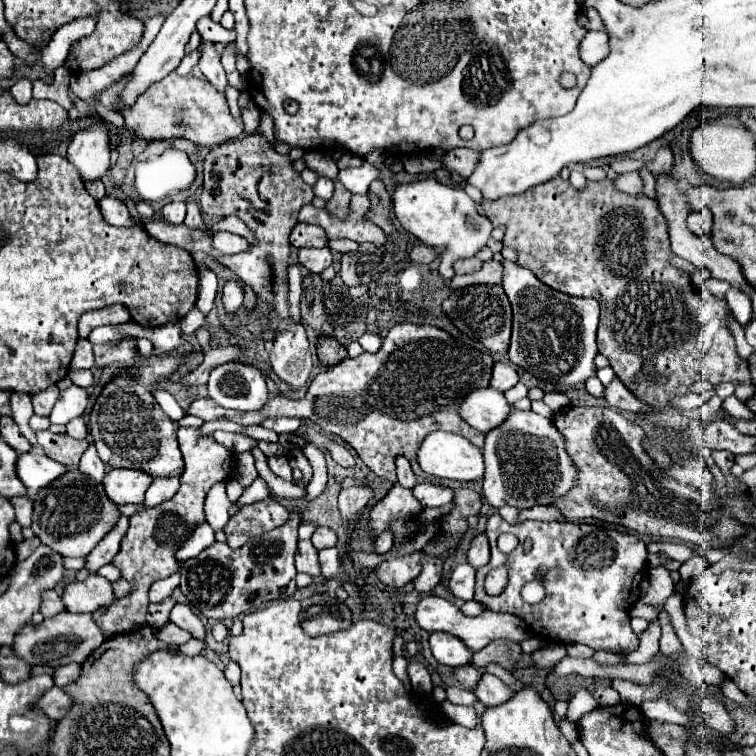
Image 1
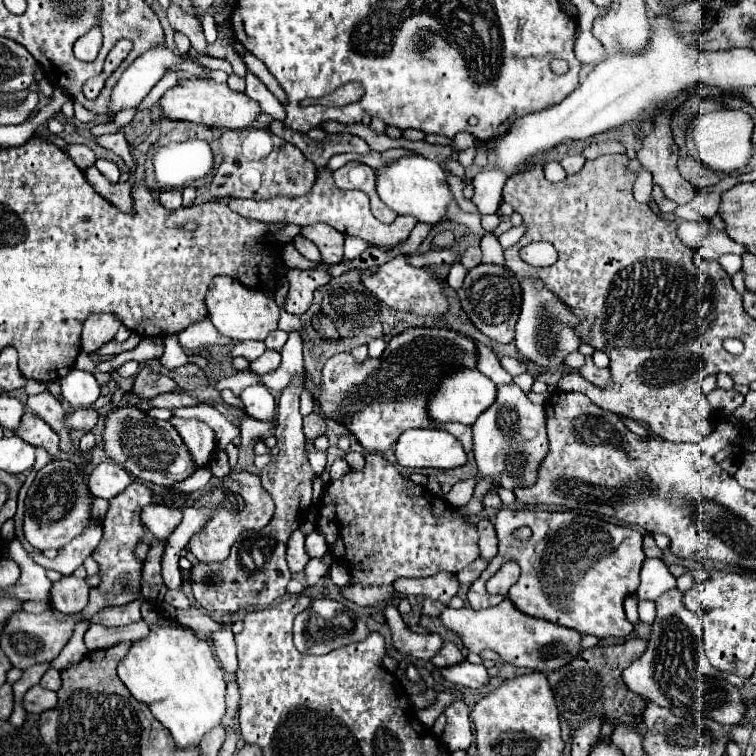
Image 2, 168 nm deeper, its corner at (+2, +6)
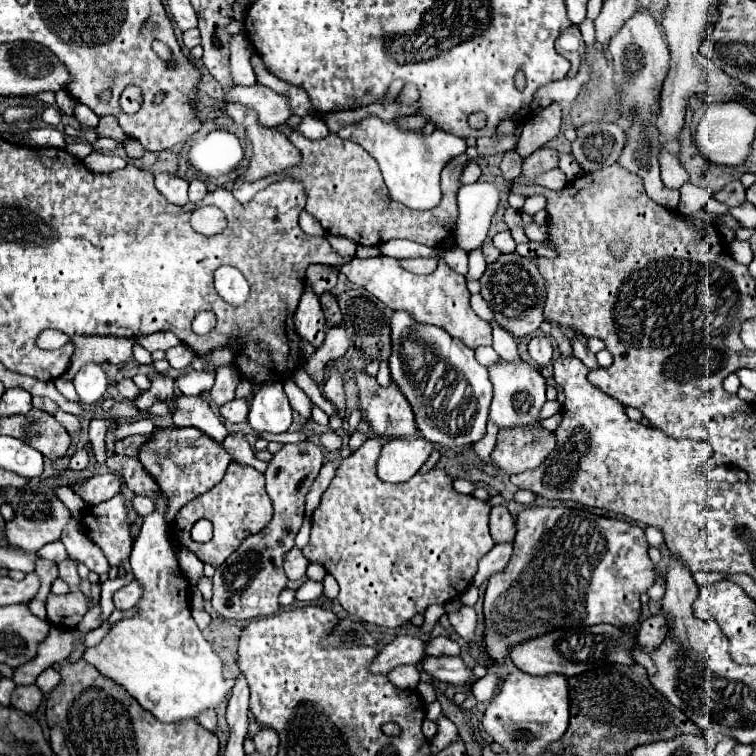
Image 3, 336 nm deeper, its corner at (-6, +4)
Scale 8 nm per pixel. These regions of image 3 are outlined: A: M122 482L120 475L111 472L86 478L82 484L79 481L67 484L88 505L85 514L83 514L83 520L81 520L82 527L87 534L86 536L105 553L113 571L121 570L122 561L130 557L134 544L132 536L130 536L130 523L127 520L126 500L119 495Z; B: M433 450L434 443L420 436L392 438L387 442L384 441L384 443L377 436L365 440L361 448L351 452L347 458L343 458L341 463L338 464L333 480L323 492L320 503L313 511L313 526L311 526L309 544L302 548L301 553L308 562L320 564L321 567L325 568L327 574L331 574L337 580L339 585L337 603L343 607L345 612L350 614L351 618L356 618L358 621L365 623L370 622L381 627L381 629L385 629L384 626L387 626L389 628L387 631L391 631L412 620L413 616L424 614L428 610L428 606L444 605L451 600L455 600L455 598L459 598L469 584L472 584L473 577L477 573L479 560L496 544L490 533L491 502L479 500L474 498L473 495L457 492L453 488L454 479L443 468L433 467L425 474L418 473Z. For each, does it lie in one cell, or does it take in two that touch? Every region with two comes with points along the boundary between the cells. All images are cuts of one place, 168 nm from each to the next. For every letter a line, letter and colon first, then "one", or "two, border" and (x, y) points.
A: two, border (118, 494), (100, 503), (88, 506)
B: two, border (382, 443), (374, 469), (379, 478), (385, 482), (399, 482), (418, 473)

